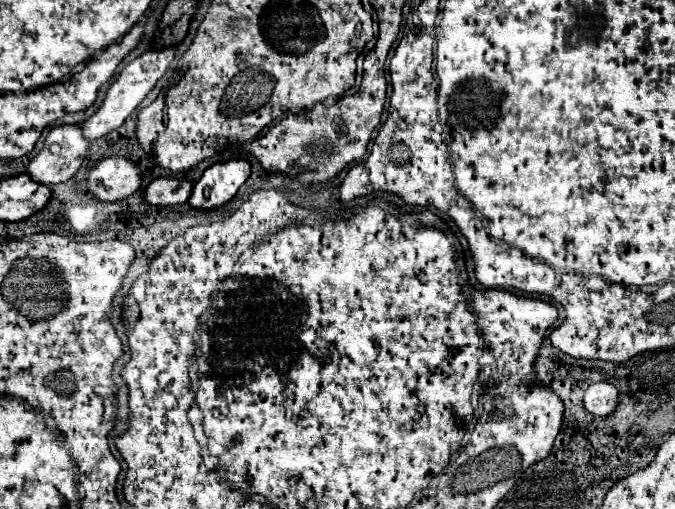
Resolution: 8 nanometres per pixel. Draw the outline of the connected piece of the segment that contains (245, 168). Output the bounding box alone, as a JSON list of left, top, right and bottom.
[188,159,250,209]

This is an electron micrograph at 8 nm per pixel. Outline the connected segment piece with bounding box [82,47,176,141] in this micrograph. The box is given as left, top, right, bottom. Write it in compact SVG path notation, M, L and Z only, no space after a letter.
M162 47L162 49L146 51L146 53L140 55L138 59L130 61L130 63L122 69L122 73L118 75L118 79L112 83L112 87L108 89L106 99L104 99L104 103L100 105L100 109L98 109L88 121L82 123L84 135L94 141L94 139L98 139L98 137L102 137L102 135L106 135L106 133L118 129L118 127L124 123L124 119L126 119L126 117L144 101L144 97L154 89L154 85L158 83L158 79L168 71L168 67L170 67L174 55L176 55L176 49L174 49L174 47Z

